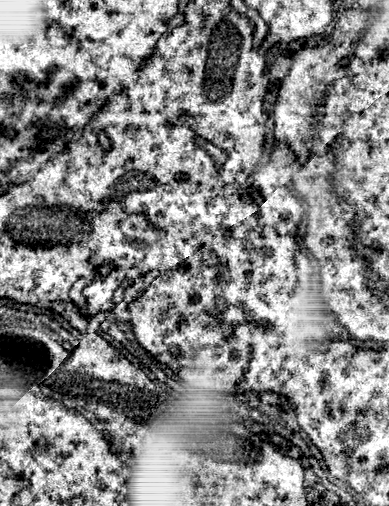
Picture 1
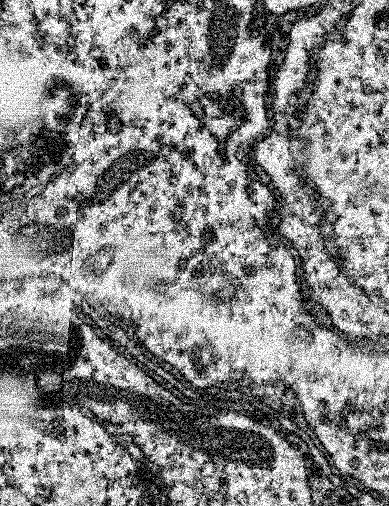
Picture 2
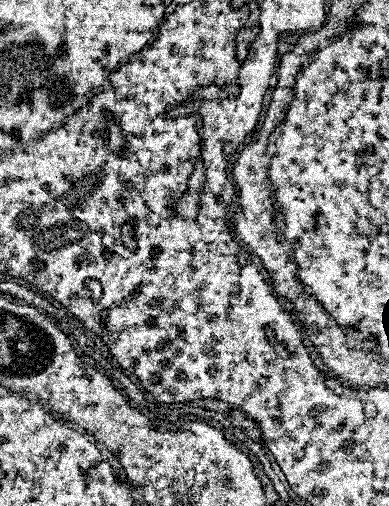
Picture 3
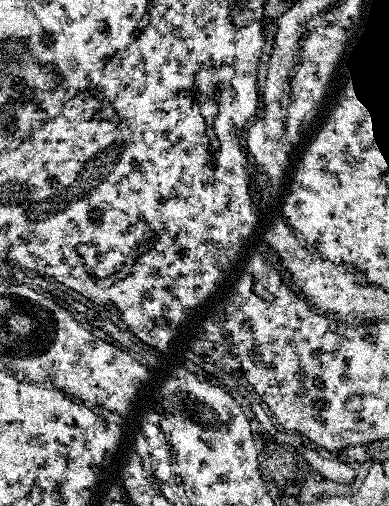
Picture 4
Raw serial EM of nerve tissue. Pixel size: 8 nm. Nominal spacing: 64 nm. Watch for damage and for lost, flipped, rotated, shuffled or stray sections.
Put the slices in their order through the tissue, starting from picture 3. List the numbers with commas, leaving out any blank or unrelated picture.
3, 4, 2, 1

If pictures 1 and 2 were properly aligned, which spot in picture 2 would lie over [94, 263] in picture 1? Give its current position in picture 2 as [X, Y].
[102, 241]

